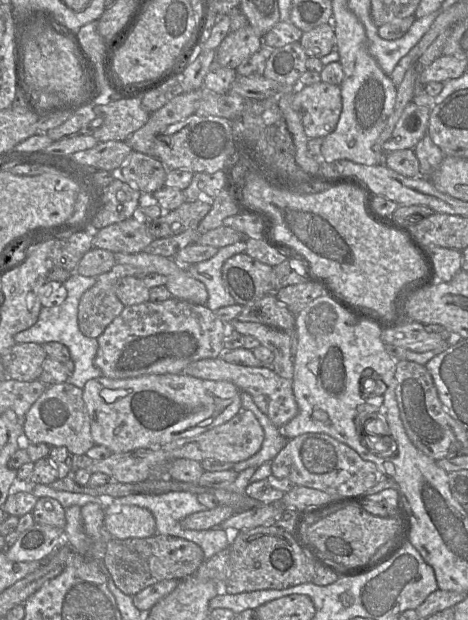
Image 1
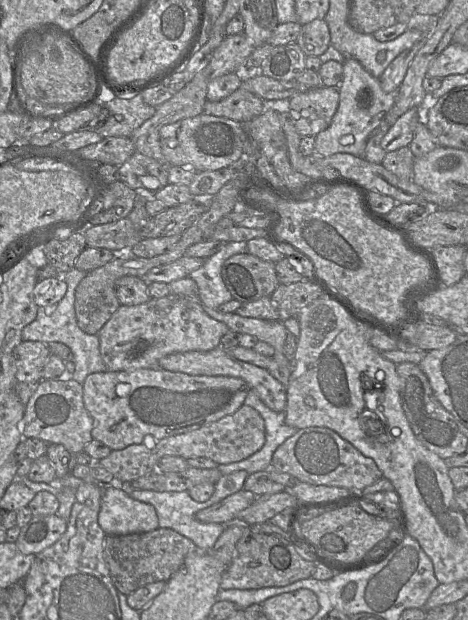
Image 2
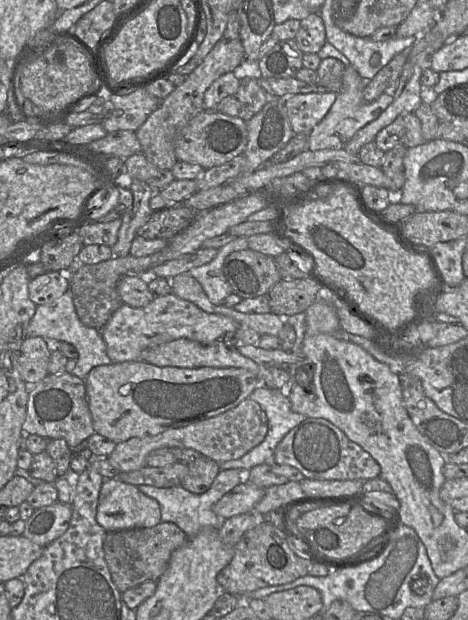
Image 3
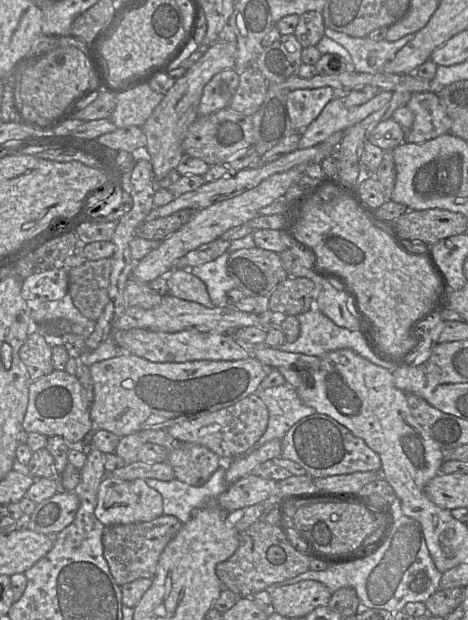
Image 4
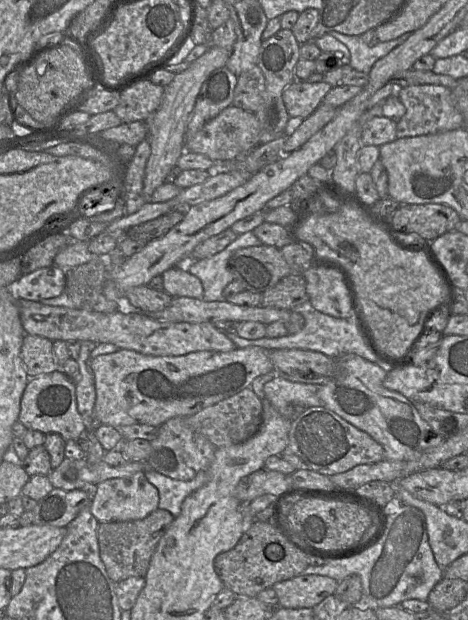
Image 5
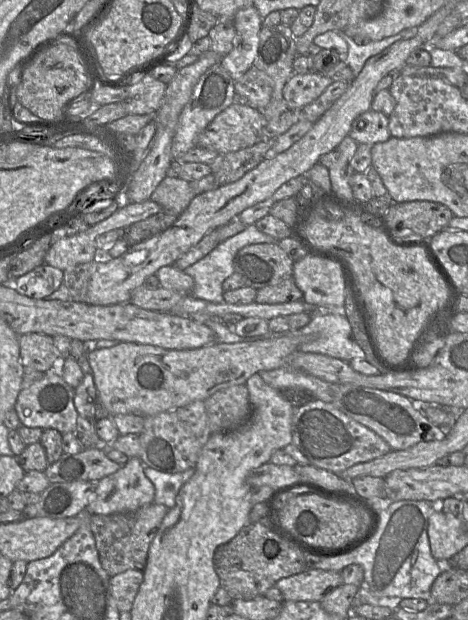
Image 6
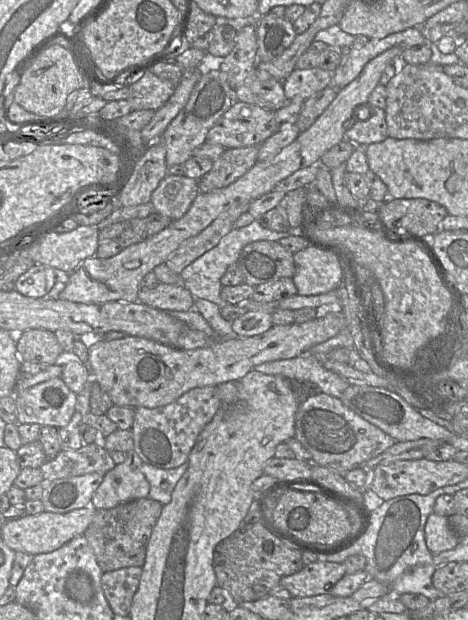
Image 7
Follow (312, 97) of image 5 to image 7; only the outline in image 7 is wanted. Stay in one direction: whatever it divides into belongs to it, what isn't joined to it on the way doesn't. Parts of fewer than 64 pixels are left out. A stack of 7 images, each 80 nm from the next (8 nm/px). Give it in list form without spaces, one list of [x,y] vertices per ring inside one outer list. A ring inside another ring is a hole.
[[[319,67],[311,69],[294,69],[283,80],[283,87],[287,101],[293,99],[306,100],[324,90],[332,81],[332,72]]]

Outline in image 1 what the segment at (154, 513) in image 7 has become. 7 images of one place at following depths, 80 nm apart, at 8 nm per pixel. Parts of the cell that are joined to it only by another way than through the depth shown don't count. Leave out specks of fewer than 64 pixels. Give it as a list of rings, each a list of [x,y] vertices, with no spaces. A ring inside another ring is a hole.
[[[155,534],[147,538],[117,539],[110,537],[106,544],[104,566],[115,585],[126,595],[134,596],[144,588],[163,580],[182,580],[194,575],[205,561],[202,549],[189,540],[170,536]]]

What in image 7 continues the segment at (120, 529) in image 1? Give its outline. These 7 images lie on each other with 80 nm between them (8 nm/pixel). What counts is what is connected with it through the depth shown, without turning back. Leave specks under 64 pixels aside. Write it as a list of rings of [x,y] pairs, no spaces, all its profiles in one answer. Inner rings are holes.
[[[135,450],[126,453],[126,460],[104,475],[91,505],[96,510],[111,509],[125,502],[148,498],[150,485],[141,472],[142,464]]]

